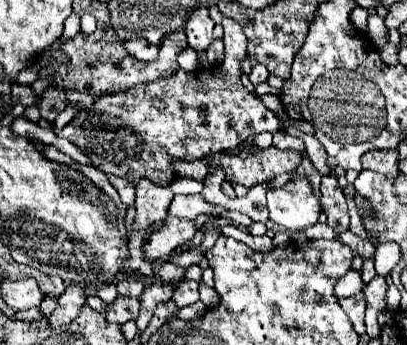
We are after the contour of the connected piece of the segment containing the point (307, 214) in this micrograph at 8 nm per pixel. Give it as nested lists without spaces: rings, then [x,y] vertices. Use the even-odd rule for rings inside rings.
[[[296,177],[282,187],[270,189],[266,197],[270,219],[276,225],[288,231],[304,231],[318,223],[320,201],[312,193],[308,177]]]

